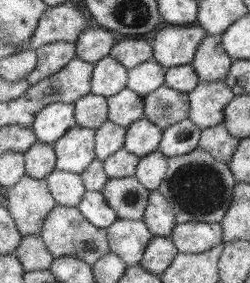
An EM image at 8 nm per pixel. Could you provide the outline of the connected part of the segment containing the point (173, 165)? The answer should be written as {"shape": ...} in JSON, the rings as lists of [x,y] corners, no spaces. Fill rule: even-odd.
{"shape":[[[197,146],[181,156],[168,157],[168,168],[163,182],[156,190],[167,198],[175,213],[175,224],[200,222],[219,223],[225,209],[233,200],[233,178],[227,163],[217,162],[208,152]]]}

